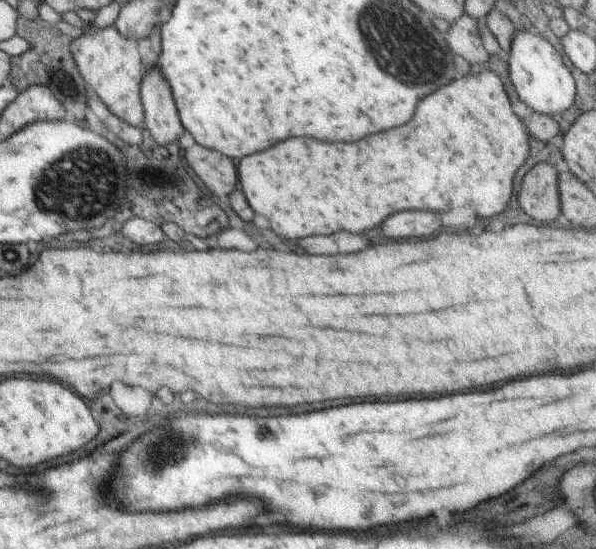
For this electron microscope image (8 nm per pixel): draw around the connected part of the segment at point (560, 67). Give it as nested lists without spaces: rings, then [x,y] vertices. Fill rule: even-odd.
[[[534,29],[515,30],[511,50],[506,54],[509,77],[518,98],[534,112],[554,116],[563,114],[576,100],[576,84],[563,58],[553,46]]]

